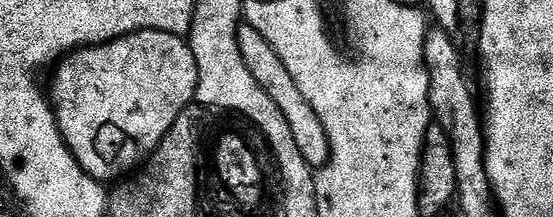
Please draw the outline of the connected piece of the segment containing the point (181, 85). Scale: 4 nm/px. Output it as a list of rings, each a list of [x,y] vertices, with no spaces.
[[[133,31],[132,34],[113,39],[110,43],[81,48],[65,61],[59,62],[56,70],[58,72],[54,75],[52,103],[59,111],[57,116],[62,135],[67,143],[73,145],[75,155],[85,156],[86,147],[82,142],[85,139],[90,143],[96,142],[98,123],[102,126],[102,156],[98,159],[98,171],[96,170],[97,178],[102,181],[110,178],[114,178],[114,181],[121,180],[127,173],[133,172],[143,160],[153,155],[162,144],[162,138],[182,116],[182,110],[191,106],[198,94],[196,53],[183,36],[167,31]]]

